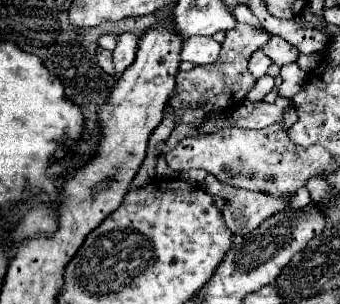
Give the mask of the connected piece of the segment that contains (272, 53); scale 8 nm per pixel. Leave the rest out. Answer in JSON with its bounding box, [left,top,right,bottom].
[263,36,299,66]

